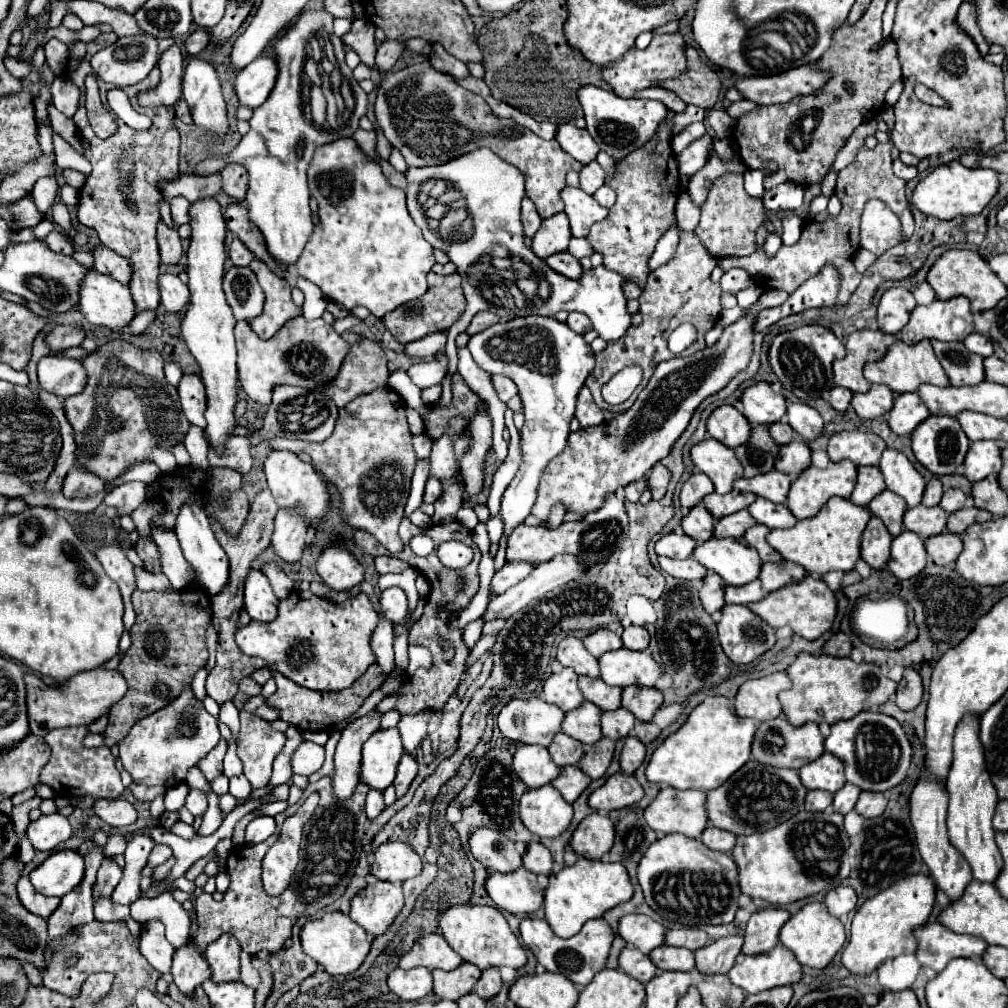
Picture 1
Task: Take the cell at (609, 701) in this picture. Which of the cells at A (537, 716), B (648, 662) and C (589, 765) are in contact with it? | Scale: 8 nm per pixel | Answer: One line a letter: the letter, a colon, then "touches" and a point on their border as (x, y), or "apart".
A: apart
B: touches (609, 684)
C: apart

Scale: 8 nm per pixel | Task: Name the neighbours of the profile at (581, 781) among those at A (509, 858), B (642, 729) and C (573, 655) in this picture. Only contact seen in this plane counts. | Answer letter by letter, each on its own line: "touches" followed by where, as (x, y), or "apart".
A: apart
B: apart
C: apart

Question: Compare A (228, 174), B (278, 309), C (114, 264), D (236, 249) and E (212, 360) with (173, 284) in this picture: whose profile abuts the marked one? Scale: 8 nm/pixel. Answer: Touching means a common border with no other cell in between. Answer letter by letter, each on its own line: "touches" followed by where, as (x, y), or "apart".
A: apart
B: apart
C: apart
D: apart
E: touches (188, 297)

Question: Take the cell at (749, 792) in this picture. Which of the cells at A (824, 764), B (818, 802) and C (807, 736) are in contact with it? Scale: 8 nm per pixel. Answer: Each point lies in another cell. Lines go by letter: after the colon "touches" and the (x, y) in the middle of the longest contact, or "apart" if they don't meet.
A: touches (801, 781)
B: touches (804, 799)
C: touches (774, 765)

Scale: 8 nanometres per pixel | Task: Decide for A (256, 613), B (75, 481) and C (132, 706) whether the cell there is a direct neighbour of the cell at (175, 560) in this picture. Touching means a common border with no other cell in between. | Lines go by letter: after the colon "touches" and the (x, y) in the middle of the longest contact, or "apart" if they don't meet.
A: apart
B: apart
C: touches (184, 587)

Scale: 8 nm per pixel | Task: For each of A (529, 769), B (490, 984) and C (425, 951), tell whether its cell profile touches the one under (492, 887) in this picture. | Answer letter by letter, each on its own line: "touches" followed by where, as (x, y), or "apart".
A: apart
B: apart
C: apart

